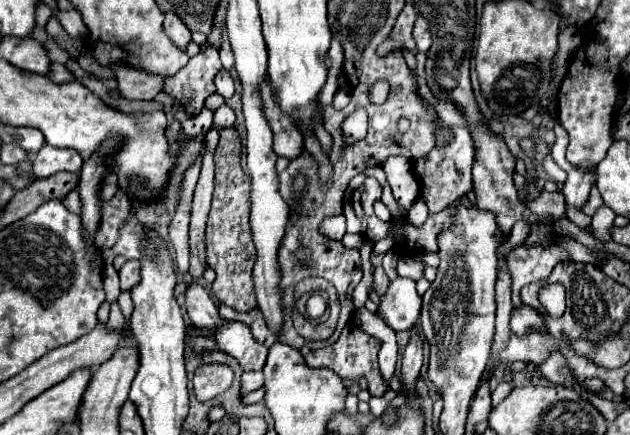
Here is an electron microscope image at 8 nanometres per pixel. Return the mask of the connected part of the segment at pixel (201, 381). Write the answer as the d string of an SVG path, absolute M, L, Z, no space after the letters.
M202 365L194 375L194 393L200 401L222 395L232 385L234 373L228 365Z

